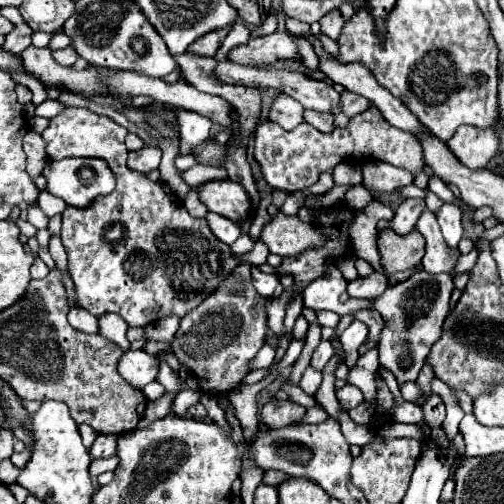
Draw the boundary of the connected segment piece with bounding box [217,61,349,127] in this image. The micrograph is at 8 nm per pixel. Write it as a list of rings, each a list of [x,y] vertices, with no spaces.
[[[217,63],[217,79],[221,79],[221,83],[233,83],[233,85],[247,85],[247,87],[273,87],[279,89],[285,95],[291,95],[295,101],[299,101],[305,109],[313,109],[319,113],[331,113],[335,117],[335,127],[347,127],[349,117],[343,115],[343,111],[339,109],[339,93],[327,85],[325,81],[315,81],[311,77],[305,77],[297,71],[287,71],[287,69],[275,69],[275,67],[245,67],[239,63]]]

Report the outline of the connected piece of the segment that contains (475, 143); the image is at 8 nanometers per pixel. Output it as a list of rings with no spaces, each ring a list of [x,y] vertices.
[[[461,125],[455,135],[447,141],[451,153],[465,163],[469,169],[485,169],[487,163],[499,153],[497,129],[477,129],[471,125]]]

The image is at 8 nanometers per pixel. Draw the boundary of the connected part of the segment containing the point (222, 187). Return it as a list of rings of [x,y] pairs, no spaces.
[[[221,179],[221,181],[207,181],[199,187],[201,187],[199,199],[209,211],[223,215],[235,223],[239,223],[243,217],[249,215],[251,201],[239,183],[231,179]]]

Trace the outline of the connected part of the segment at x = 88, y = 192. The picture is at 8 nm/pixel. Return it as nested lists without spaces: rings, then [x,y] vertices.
[[[69,157],[61,161],[51,161],[45,165],[43,175],[47,179],[47,191],[51,191],[51,195],[55,197],[61,197],[71,207],[87,207],[95,197],[107,195],[115,189],[115,175],[101,159]]]

